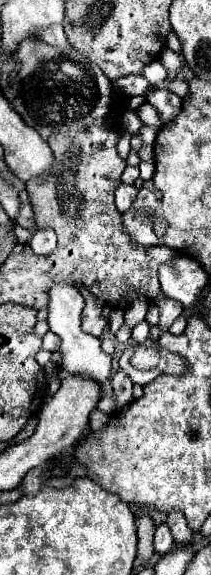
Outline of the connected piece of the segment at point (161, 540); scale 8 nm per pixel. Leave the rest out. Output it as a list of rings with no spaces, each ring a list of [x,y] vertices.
[[[160,524],[154,536],[154,550],[158,554],[166,554],[166,550],[172,550],[172,546],[174,546],[174,538],[170,534],[170,528],[166,524]]]

